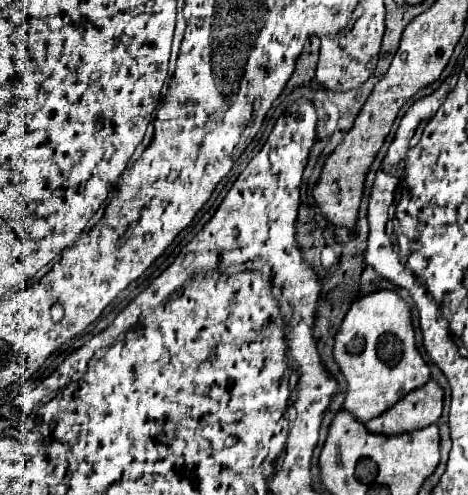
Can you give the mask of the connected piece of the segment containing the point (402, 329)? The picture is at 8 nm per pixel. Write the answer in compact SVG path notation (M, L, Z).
M391 290L367 294L351 304L335 334L333 358L347 382L343 410L363 424L429 380L429 366L415 346L409 306Z

